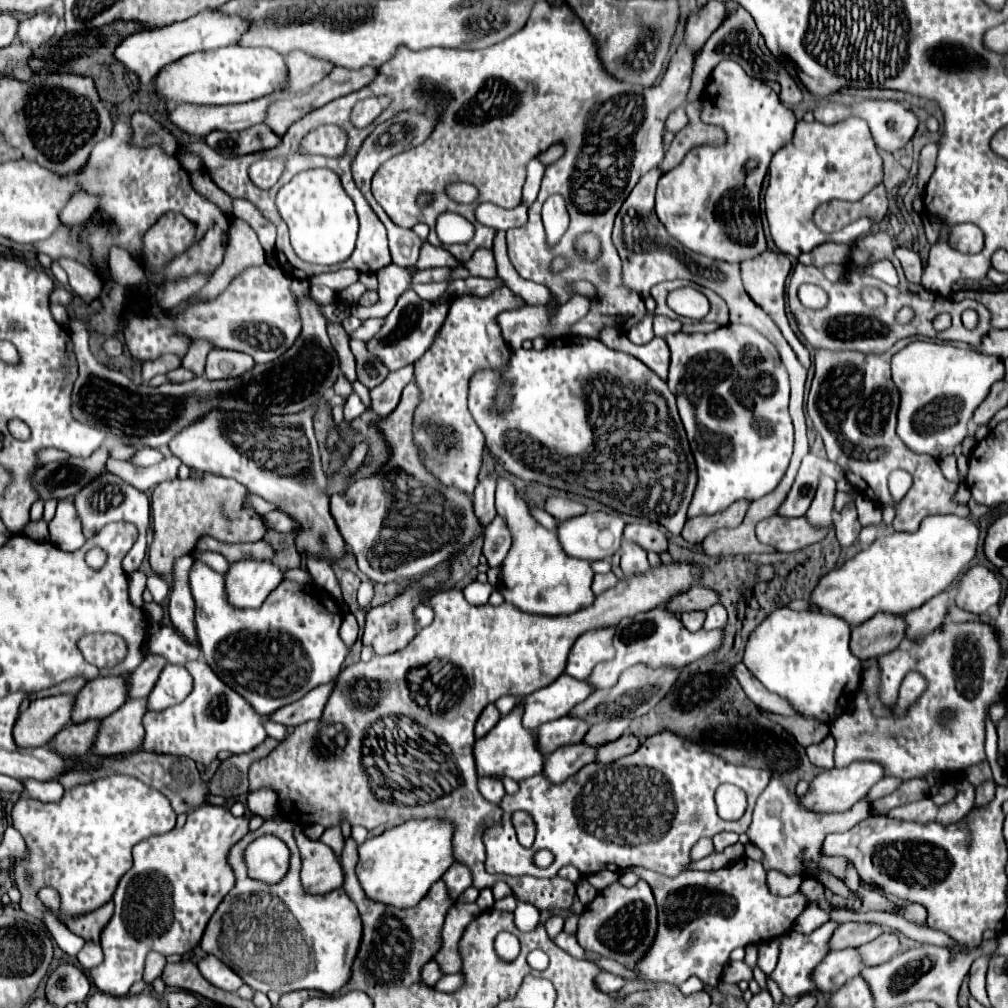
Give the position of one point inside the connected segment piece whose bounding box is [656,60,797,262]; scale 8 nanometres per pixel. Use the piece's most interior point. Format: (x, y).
(709, 202)

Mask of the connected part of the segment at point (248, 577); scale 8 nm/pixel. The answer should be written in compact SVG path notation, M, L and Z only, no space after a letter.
M242 560L230 564L226 578L226 598L236 608L258 608L282 582L282 570L272 562Z

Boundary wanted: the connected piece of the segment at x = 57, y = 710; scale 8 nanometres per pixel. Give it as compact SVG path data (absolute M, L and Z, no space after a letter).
M50 696L30 702L14 724L14 742L18 746L46 746L54 734L70 722L74 696Z

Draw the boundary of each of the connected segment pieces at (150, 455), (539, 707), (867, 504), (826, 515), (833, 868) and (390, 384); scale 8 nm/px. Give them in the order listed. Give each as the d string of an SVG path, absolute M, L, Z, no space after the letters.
M142 446L142 448L138 448L138 450L134 452L134 456L130 458L130 462L132 462L134 466L138 466L138 468L148 468L148 466L152 466L152 464L158 464L162 458L164 458L162 452L154 450L154 448L148 448L148 446Z
M562 674L546 688L540 688L534 694L522 696L518 700L518 704L524 706L522 726L538 730L538 726L566 716L578 702L586 700L590 692L592 688L586 682Z
M859 494L855 499L858 520L862 526L880 526L882 522L882 506Z
M822 476L816 496L812 500L810 510L806 512L806 518L816 524L816 526L830 526L830 514L834 508L834 492L836 492L836 482L830 476Z
M772 776L770 784L756 802L752 824L746 834L750 842L762 850L762 864L768 872L778 870L786 876L802 876L802 878L816 878L818 872L828 872L838 880L844 880L846 870L852 864L850 858L822 854L822 842L828 834L846 832L864 818L868 818L868 808L870 804L866 800L860 800L842 814L814 814L804 810L794 800L794 796L786 790L786 786L778 776Z
M412 364L404 366L402 370L390 372L386 376L386 380L370 392L372 394L372 412L378 416L390 414L398 406L400 394L404 390L404 386L408 382L412 382L412 378L414 378L414 366Z

